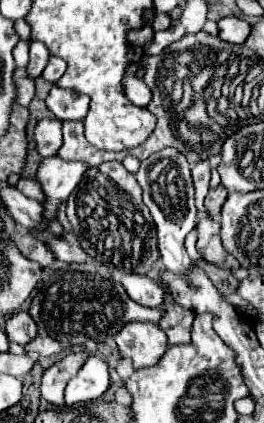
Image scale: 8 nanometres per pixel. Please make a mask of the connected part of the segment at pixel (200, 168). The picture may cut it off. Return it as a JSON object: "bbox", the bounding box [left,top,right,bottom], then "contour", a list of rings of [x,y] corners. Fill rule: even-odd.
{"bbox":[193,161,211,211],"contour":[[[199,161],[193,167],[193,185],[195,185],[195,201],[197,201],[197,209],[205,211],[203,207],[203,199],[209,191],[209,179],[211,179],[211,167],[207,161]]]}

